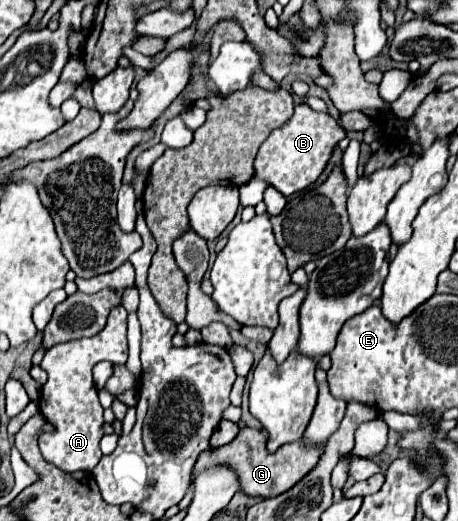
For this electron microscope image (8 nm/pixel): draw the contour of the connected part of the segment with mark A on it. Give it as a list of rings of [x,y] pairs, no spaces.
[[[123,306],[111,312],[107,326],[99,334],[53,346],[45,352],[41,360],[41,368],[49,374],[49,380],[41,390],[41,414],[55,428],[55,432],[41,434],[39,448],[43,458],[47,458],[51,464],[69,474],[79,470],[91,472],[103,456],[99,450],[99,440],[105,434],[105,420],[91,370],[97,362],[104,360],[114,364],[127,362],[127,312]]]

